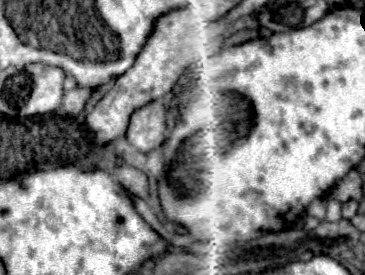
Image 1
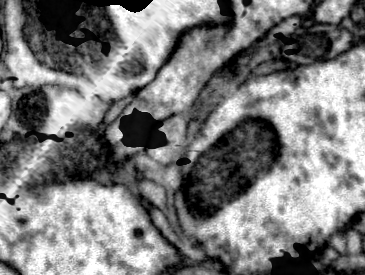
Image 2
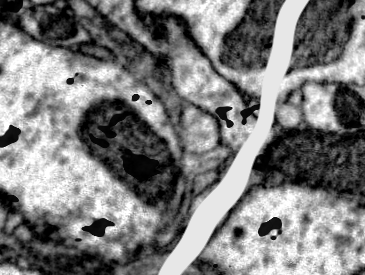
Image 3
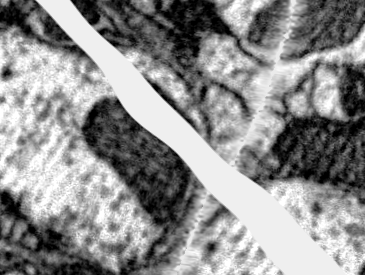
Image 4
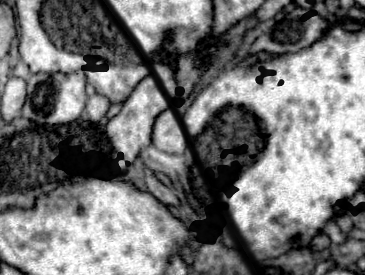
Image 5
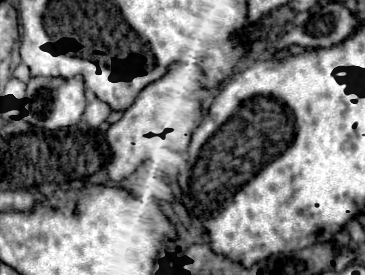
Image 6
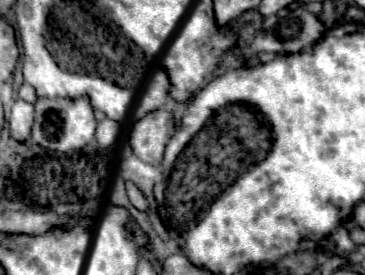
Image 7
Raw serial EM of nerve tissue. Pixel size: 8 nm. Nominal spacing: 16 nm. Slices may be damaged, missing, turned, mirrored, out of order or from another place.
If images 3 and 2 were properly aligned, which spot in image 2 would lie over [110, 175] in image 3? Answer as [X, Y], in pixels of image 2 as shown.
[249, 192]

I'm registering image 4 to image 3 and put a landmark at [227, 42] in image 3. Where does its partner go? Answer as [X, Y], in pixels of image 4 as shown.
[261, 20]

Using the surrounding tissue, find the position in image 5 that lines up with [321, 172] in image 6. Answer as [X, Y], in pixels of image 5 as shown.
[295, 179]

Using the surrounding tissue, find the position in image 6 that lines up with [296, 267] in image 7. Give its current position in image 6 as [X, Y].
[312, 260]

